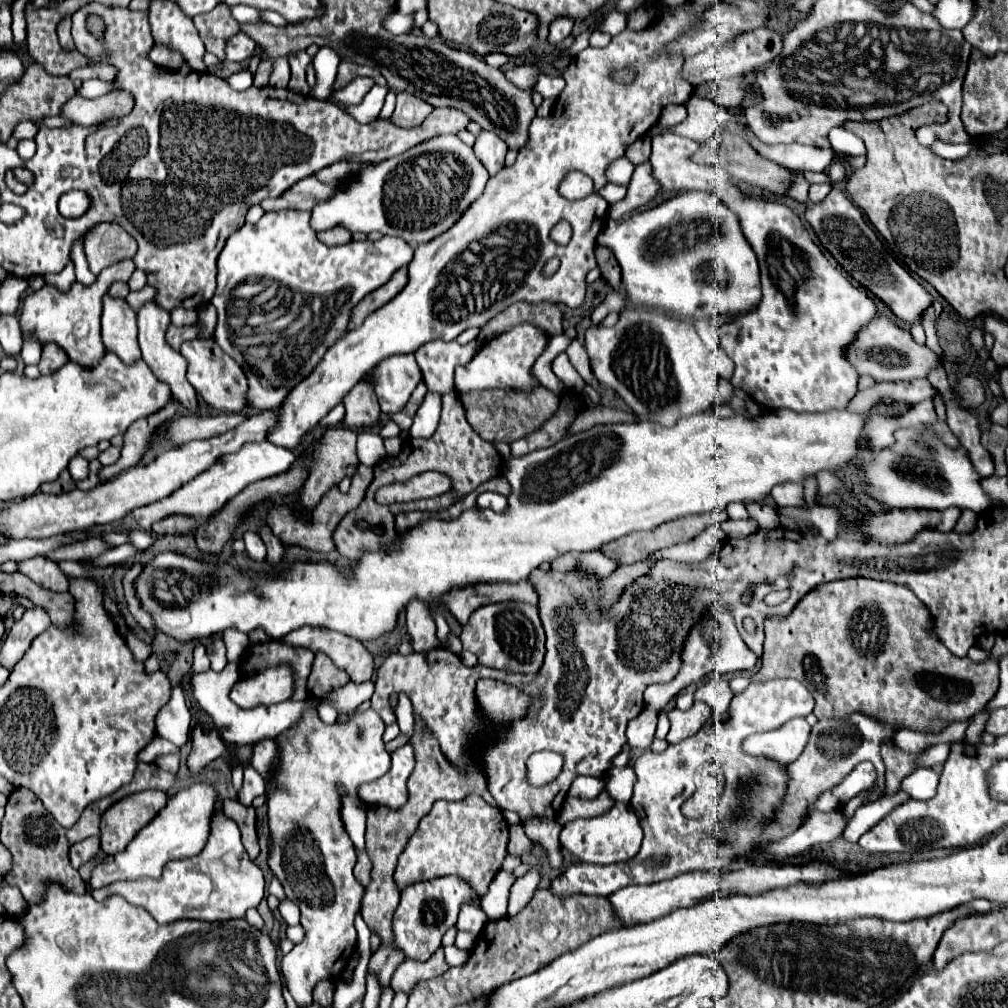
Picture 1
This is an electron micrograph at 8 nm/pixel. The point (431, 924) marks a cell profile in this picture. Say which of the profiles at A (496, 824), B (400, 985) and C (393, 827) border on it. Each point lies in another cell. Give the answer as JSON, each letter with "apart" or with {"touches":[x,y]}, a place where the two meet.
{"A":{"touches":[446,875]},"B":{"touches":[423,961]},"C":{"touches":[391,928]}}

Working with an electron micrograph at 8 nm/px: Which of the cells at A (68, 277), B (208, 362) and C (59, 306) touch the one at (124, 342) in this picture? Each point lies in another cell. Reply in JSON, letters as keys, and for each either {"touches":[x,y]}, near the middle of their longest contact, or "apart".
{"A":"apart","B":"apart","C":{"touches":[100,322]}}

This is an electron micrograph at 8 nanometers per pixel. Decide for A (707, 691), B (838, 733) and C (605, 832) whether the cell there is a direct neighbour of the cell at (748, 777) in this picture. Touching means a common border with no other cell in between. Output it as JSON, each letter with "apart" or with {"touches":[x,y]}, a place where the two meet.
{"A":{"touches":[727,708]},"B":{"touches":[779,807]},"C":{"touches":[620,861]}}

